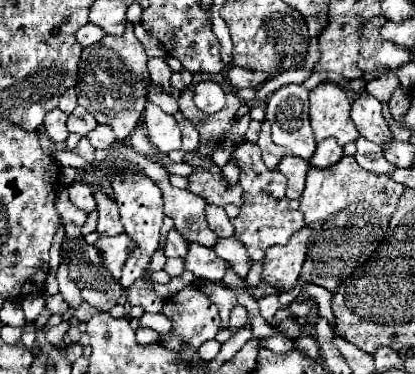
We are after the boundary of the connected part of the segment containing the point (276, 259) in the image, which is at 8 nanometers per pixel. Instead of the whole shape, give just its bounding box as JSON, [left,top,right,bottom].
[261,227,309,293]

